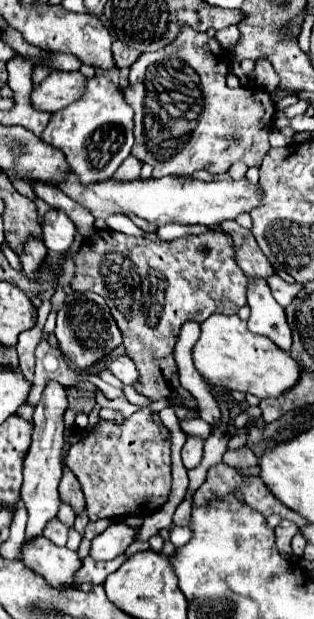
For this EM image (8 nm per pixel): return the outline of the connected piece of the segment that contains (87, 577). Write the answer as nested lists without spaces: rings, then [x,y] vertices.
[[[119,555],[117,559],[111,559],[111,561],[95,561],[95,559],[85,557],[83,567],[77,571],[77,583],[79,585],[81,583],[103,583],[109,573],[113,573],[125,563],[125,559],[127,559],[125,555]]]

